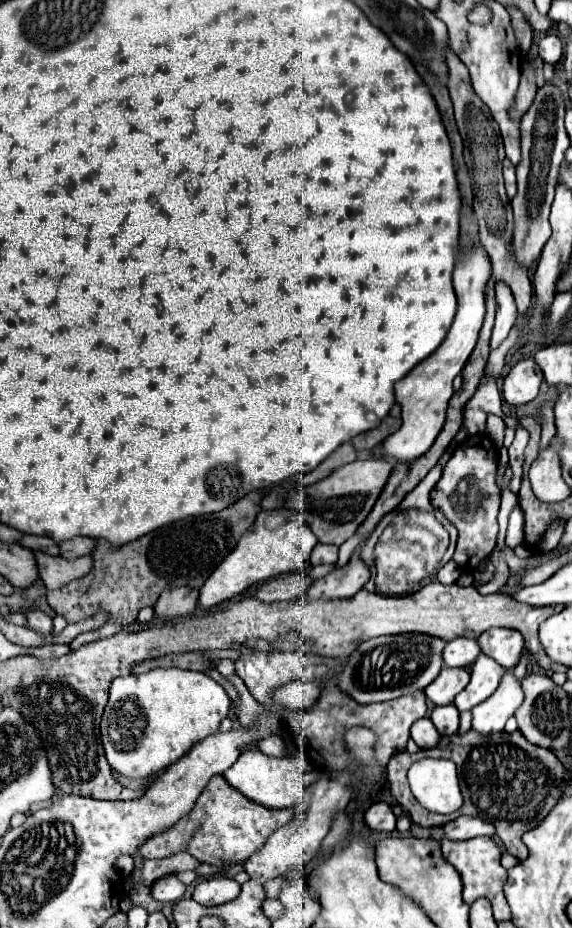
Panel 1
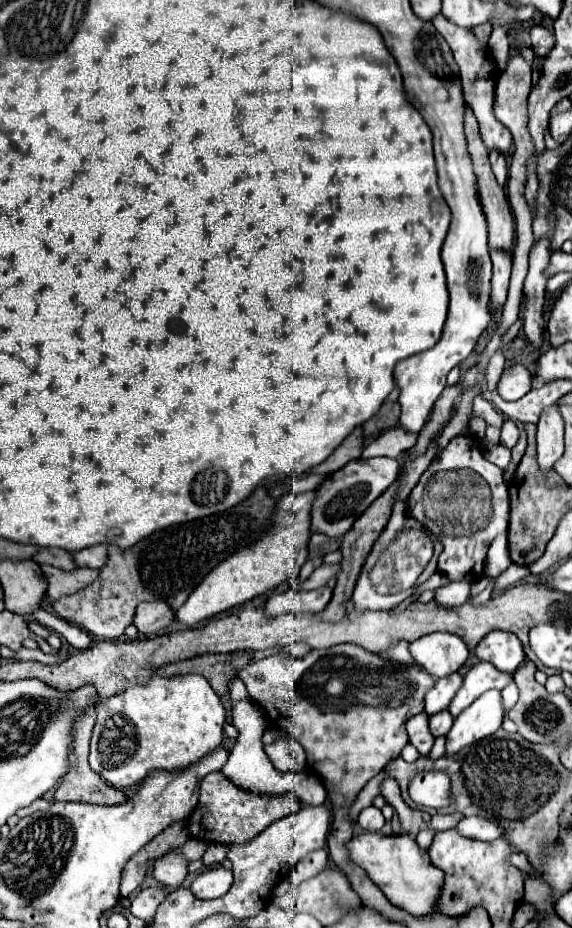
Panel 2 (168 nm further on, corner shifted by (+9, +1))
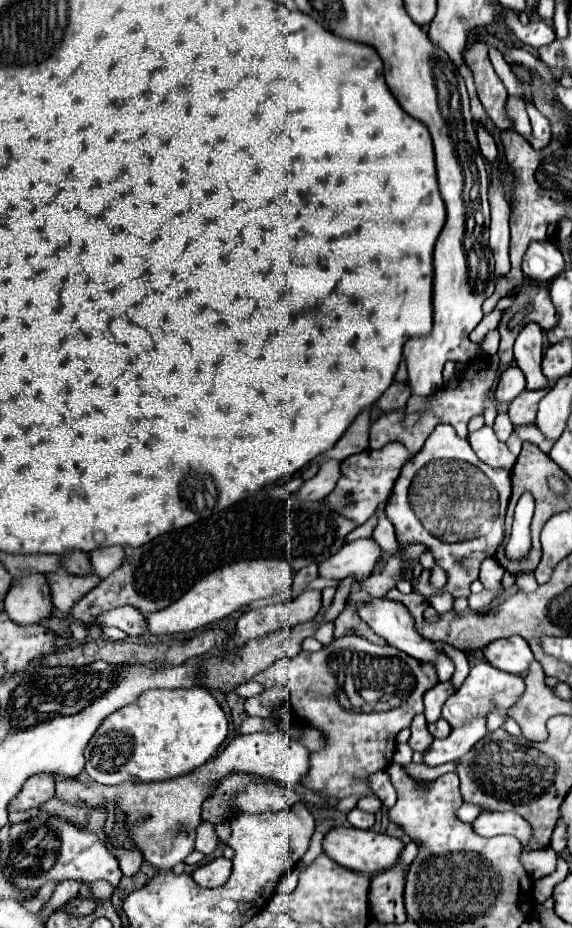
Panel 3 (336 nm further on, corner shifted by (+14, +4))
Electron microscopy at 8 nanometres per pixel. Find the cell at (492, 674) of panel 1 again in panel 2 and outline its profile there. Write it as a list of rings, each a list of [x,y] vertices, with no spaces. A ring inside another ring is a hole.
[[[477,663],[473,665],[463,681],[463,687],[457,691],[455,699],[449,705],[449,713],[453,717],[459,717],[459,713],[463,709],[467,709],[481,693],[489,691],[489,689],[503,689],[513,681],[511,675],[505,675],[501,671],[497,671],[491,663]]]

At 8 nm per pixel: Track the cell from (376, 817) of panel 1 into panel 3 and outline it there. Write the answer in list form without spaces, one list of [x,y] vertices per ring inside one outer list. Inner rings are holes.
[[[354,808],[354,810],[348,814],[348,822],[350,822],[354,828],[368,830],[368,828],[374,826],[374,814],[364,812],[364,810],[360,810],[360,808]]]

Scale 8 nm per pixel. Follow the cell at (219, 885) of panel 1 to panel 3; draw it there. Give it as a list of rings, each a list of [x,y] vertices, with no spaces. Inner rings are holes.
[[[216,858],[216,860],[212,860],[210,864],[198,866],[198,868],[194,870],[192,878],[194,878],[194,882],[196,882],[198,886],[202,886],[202,888],[218,888],[218,886],[222,886],[222,884],[228,880],[230,868],[232,868],[230,860],[226,860],[226,858]]]

